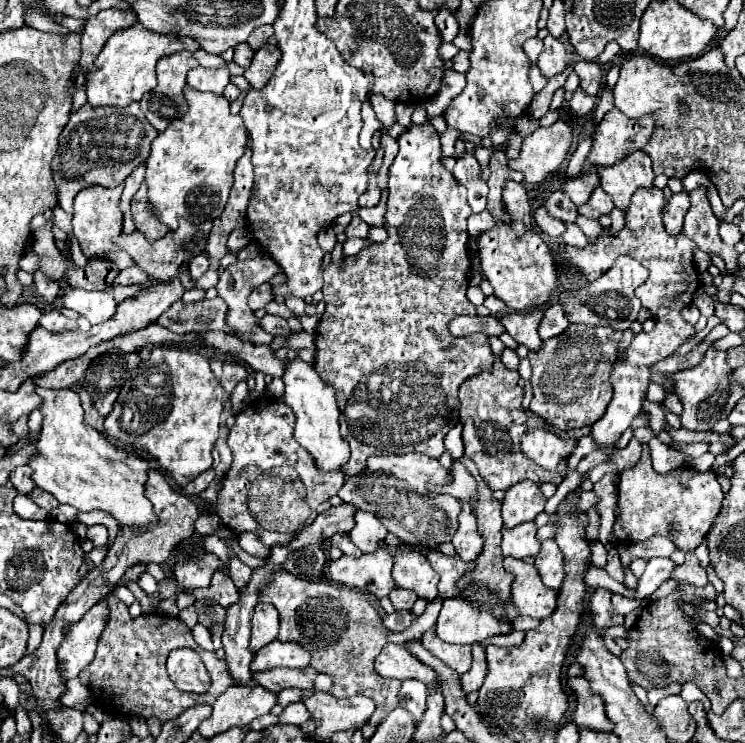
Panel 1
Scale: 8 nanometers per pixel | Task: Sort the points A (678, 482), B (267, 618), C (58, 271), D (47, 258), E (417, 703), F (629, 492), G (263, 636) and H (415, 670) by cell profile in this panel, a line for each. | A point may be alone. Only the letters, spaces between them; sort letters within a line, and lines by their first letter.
A F
B G
C D
E
H

